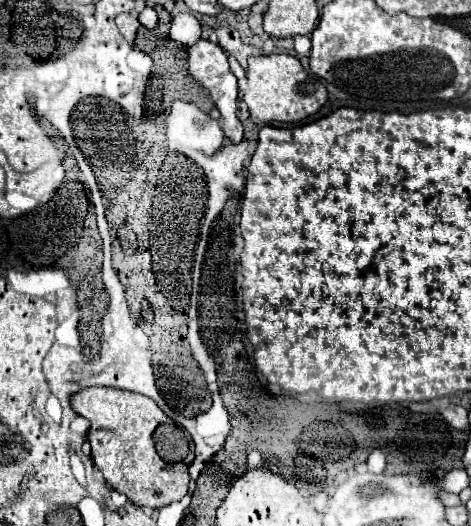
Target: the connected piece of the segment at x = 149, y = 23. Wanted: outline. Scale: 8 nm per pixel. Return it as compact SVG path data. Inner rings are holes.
M144 8L144 10L138 14L138 20L140 20L140 24L142 24L144 28L154 28L156 22L158 22L158 16L156 16L156 12L154 12L152 8Z

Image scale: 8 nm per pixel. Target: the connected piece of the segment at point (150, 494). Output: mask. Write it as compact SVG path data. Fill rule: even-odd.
M86 388L72 398L72 408L92 422L88 440L92 446L94 464L102 470L106 482L126 494L136 506L162 508L188 494L190 476L186 472L186 462L164 462L156 448L146 422L136 418L136 394L118 388ZM168 464L176 464L176 474L170 472Z

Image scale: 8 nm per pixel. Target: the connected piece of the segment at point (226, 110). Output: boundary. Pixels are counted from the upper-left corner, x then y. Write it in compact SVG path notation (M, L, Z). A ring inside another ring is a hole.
M198 40L188 48L188 72L190 76L200 82L212 96L216 108L220 110L220 128L224 130L226 138L230 138L234 144L242 140L242 122L236 116L238 110L238 86L236 86L236 76L230 72L228 60L224 50L208 40Z

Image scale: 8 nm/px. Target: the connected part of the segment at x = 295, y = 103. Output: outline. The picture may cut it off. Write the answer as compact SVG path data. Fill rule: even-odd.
M290 54L250 56L246 76L248 76L248 90L244 94L244 102L248 106L248 112L254 124L300 122L316 114L328 98L324 84L316 76L306 74L300 60Z

